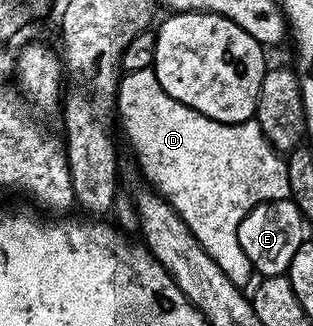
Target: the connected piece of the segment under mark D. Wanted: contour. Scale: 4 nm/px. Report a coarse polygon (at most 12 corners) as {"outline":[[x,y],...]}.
{"outline":[[122,75],[142,174],[237,288],[239,222],[289,199],[256,119],[224,124]]}

